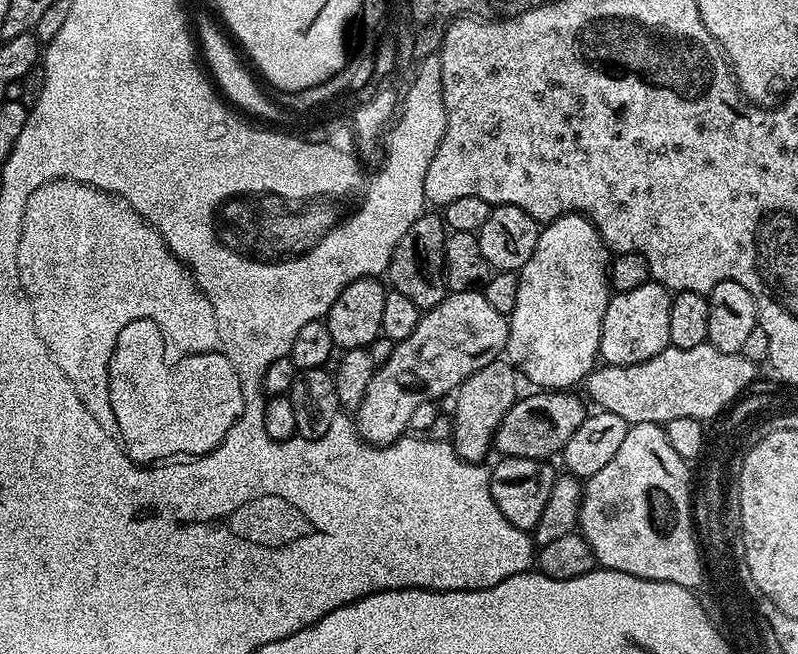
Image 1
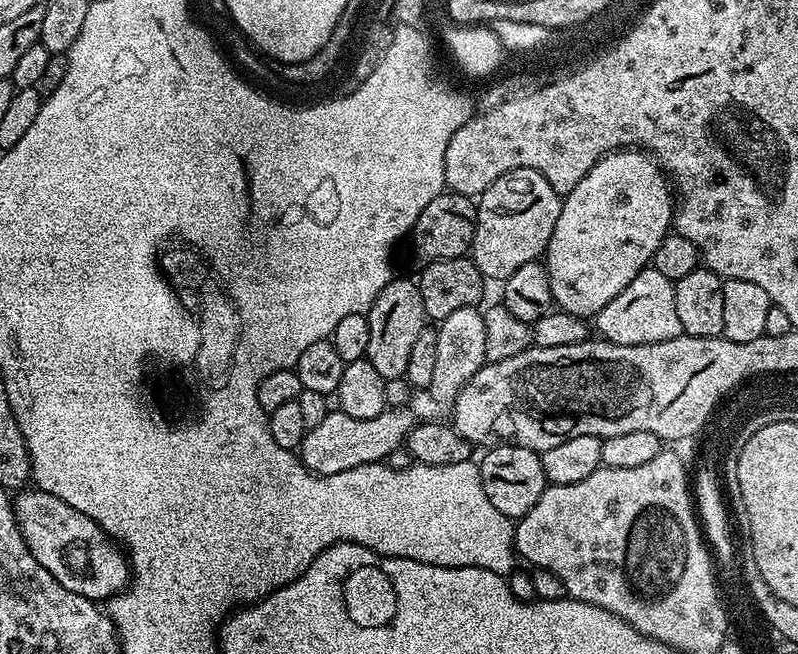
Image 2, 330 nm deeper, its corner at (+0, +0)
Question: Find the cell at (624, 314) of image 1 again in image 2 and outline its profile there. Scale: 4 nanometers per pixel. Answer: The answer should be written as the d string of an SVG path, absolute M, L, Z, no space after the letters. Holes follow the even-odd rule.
M646 267L614 298L601 312L594 317L596 328L603 339L612 344L622 346L638 346L639 344L657 344L681 335L684 327L676 305L676 285L666 274L658 274L654 267Z

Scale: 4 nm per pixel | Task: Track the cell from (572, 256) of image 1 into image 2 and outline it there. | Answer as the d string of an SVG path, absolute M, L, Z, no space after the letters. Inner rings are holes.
M621 150L602 156L601 159L597 161L596 165L585 174L585 177L563 197L563 202L564 205L558 216L558 226L554 226L554 234L550 234L550 242L548 243L546 253L546 263L551 280L552 298L555 307L559 309L559 311L569 312L575 316L592 318L595 317L596 313L601 312L611 300L618 298L618 294L622 294L622 290L626 290L626 286L630 286L630 282L634 282L634 278L643 268L651 265L652 256L658 250L658 246L661 242L668 237L670 229L674 224L674 192L670 187L669 181L666 179L664 169L656 163L655 159L653 159L647 151Z

